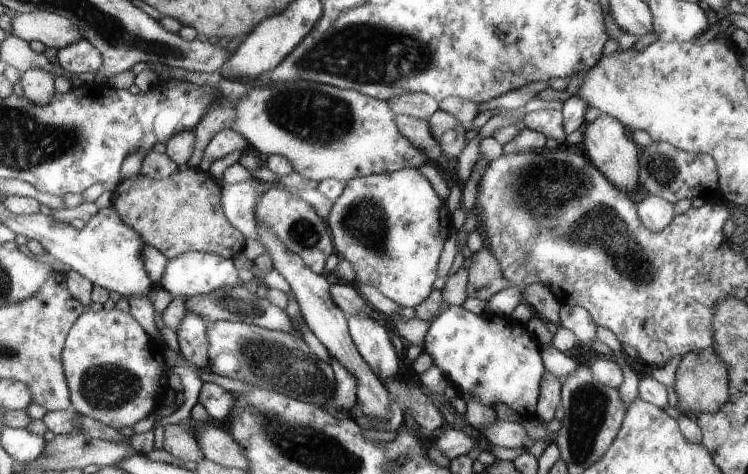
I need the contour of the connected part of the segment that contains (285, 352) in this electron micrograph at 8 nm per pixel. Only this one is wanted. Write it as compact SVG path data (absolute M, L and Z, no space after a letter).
M217 320L209 324L209 366L208 370L220 376L227 376L240 380L246 384L270 389L278 394L287 395L293 399L301 399L304 402L322 407L331 415L336 416L336 408L333 399L336 397L336 383L332 383L334 378L333 366L320 360L312 349L308 347L303 337L295 335L293 332L282 332L282 330L264 329L249 323Z

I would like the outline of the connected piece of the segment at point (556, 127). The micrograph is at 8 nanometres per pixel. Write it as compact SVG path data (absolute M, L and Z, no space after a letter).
M540 109L526 113L522 118L526 129L541 132L546 138L554 138L558 144L566 141L565 116L561 110Z

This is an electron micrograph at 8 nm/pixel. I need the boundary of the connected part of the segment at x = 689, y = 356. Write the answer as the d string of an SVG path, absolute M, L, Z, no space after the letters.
M712 348L696 349L684 354L677 366L673 386L678 395L678 404L674 407L667 407L666 414L675 419L684 414L712 413L718 412L728 402L728 363L722 359Z

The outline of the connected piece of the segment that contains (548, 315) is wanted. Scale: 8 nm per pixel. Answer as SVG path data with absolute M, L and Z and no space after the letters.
M532 283L530 286L524 285L522 288L523 302L530 305L533 312L539 315L544 321L552 322L558 329L563 329L560 324L559 310L561 302L548 290L547 286L540 283Z

